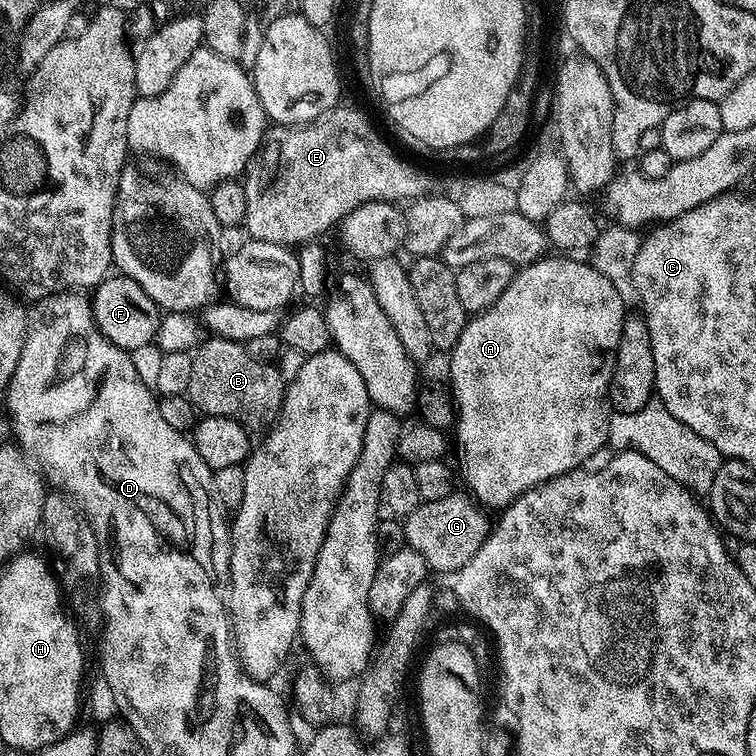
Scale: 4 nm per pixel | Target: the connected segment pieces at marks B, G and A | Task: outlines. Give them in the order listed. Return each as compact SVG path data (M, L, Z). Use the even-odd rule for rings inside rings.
M212 336L205 339L194 349L191 357L190 386L186 395L204 416L230 418L249 430L255 430L255 428L271 429L276 419L280 417L280 407L284 404L284 390L286 387L286 382L275 363L250 358L245 345L240 344L237 340L227 340L221 336Z
M453 494L441 500L425 500L410 515L403 517L407 547L426 558L433 573L460 571L486 542L490 531L489 513L471 495Z
M548 254L543 258L536 260L533 264L523 265L517 271L516 277L510 282L510 286L506 286L506 294L502 294L502 298L498 298L498 302L494 302L494 306L490 306L484 312L475 313L469 319L467 326L462 330L462 338L458 338L458 342L450 350L450 355L452 356L448 360L448 376L447 379L450 381L450 387L452 389L452 399L456 402L456 422L454 425L454 433L456 432L456 440L454 436L454 448L460 451L460 468L458 464L458 476L464 479L464 484L469 493L485 509L493 510L503 510L512 504L516 499L520 497L524 492L530 491L531 488L537 488L540 484L544 484L547 480L553 480L558 478L562 474L567 472L574 472L584 468L584 463L586 458L590 458L590 454L594 454L594 450L605 447L608 444L608 422L610 419L610 393L612 390L612 371L616 365L616 347L620 341L620 335L622 334L622 326L624 325L626 319L626 311L624 312L624 300L620 297L620 292L618 289L617 281L606 278L602 274L598 274L598 270L594 270L591 263L585 262L584 264L580 261L580 258L573 258L568 254Z

